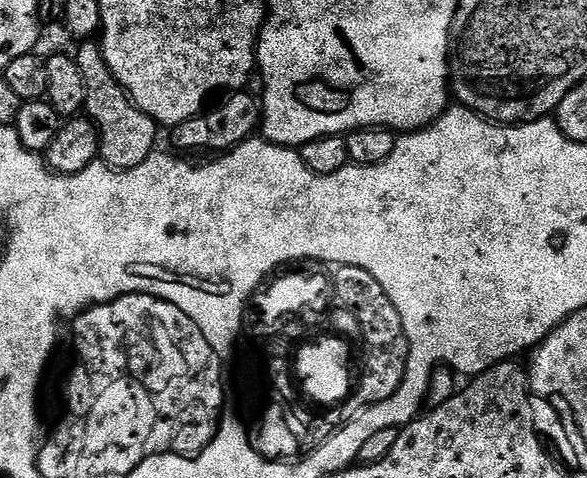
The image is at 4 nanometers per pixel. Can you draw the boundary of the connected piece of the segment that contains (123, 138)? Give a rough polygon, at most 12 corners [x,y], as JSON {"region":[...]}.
{"region":[[100,42],[75,51],[84,114],[114,171],[154,154],[158,124],[129,100]]}

